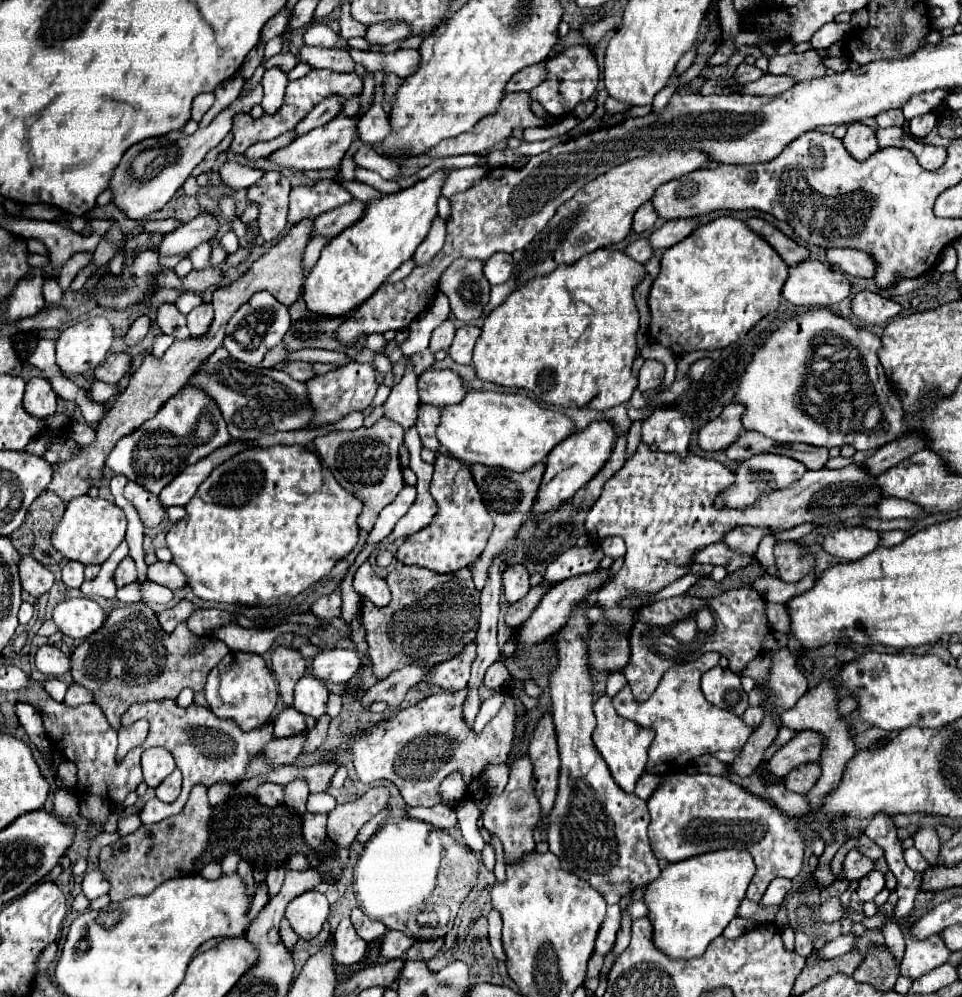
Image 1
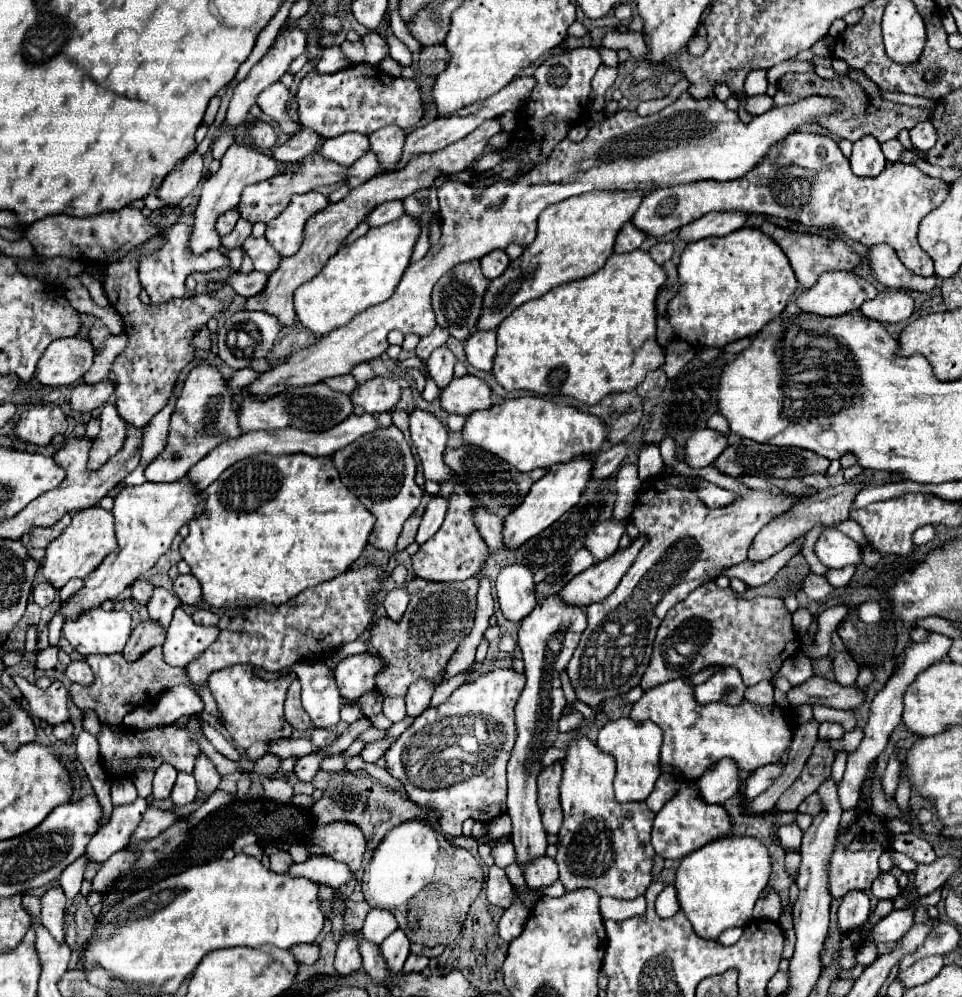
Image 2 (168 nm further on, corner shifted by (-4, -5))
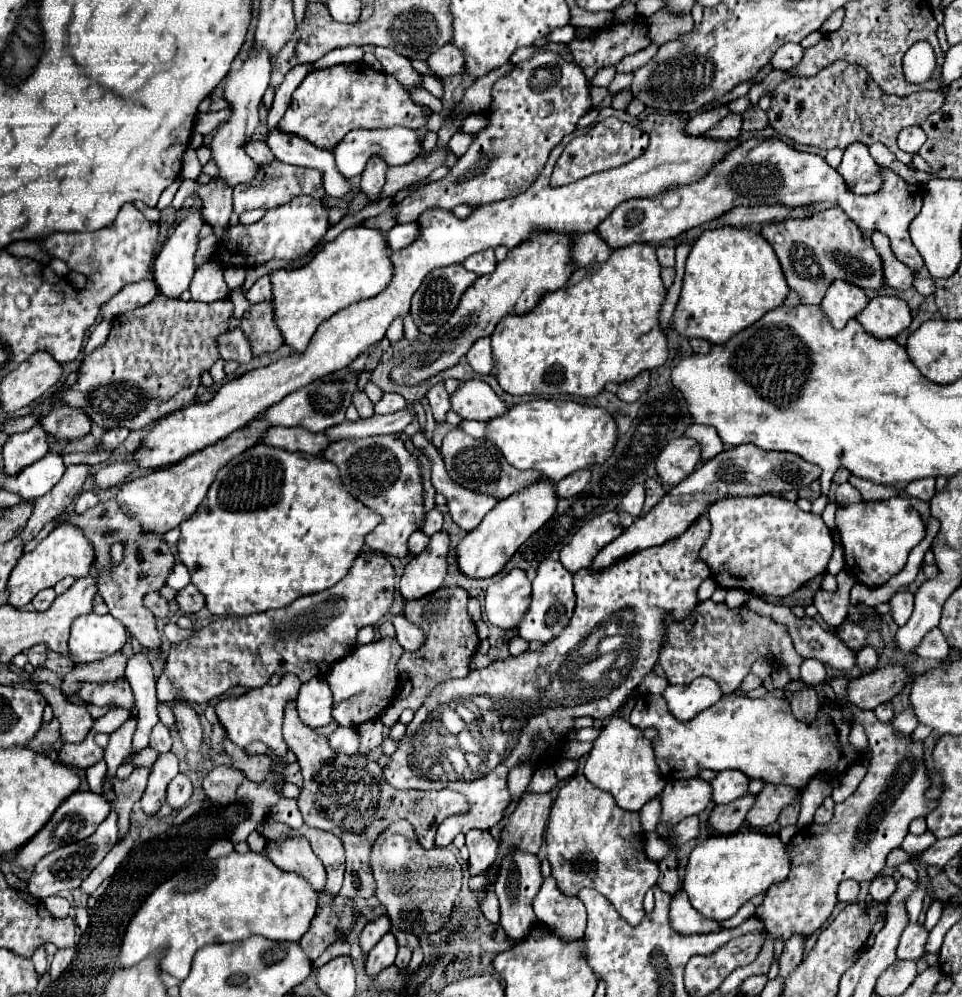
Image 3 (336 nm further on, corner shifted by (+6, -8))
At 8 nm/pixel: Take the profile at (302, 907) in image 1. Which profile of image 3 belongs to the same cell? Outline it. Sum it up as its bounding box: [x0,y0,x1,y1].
[118,851,316,981]

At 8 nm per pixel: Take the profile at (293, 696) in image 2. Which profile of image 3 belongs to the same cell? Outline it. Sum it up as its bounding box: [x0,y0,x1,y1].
[284,701,466,961]

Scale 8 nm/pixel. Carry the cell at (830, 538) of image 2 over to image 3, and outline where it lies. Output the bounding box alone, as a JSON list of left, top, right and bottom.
[700,495,834,597]

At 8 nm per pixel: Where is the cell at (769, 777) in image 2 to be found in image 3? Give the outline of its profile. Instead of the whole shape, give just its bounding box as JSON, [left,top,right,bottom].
[712,771,748,803]

